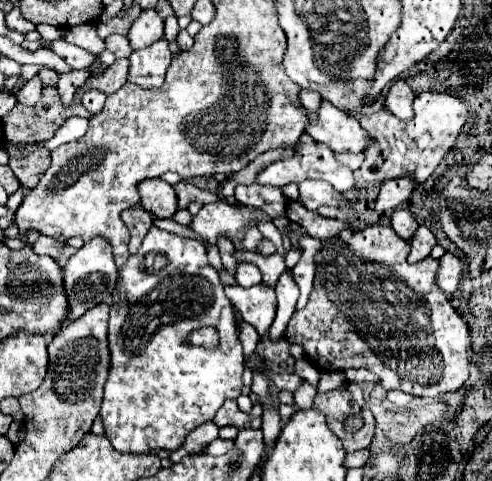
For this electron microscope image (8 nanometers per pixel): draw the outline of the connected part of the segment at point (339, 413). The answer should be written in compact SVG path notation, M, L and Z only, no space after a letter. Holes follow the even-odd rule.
M344 382L338 390L316 394L314 410L322 412L326 416L326 424L334 434L364 434L364 426L370 422L374 424L374 420L370 416L364 418L364 398L362 398L360 386L350 384L350 382ZM350 416L362 418L364 426L356 432L348 432L344 428L344 424Z

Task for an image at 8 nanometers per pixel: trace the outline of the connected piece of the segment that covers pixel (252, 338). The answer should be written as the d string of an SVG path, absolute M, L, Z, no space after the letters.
M242 322L239 339L242 343L244 356L247 358L256 349L259 335L252 325Z

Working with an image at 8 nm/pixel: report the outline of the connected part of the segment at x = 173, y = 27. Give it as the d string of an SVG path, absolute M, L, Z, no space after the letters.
M176 16L166 18L166 20L164 20L164 38L166 38L168 42L176 42L178 32L180 32L180 26L178 26L178 22L176 22Z

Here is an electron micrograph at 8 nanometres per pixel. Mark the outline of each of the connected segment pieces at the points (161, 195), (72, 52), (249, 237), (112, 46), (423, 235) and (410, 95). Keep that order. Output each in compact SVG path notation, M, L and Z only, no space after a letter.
M150 178L138 184L142 208L152 212L156 218L172 218L178 210L178 200L172 184L162 178Z
M66 40L48 42L48 48L54 50L56 54L60 54L72 68L86 68L96 60L96 54L92 54L88 50L82 50L82 48L74 46L74 44L68 44Z
M250 226L248 232L246 232L246 236L244 236L244 248L250 250L250 252L256 252L258 244L262 244L262 240L264 240L262 232L256 226Z
M120 34L108 36L104 42L106 42L106 48L108 48L116 58L128 58L128 56L132 54L132 48L130 48L130 42L128 42L126 36L120 36Z
M420 226L418 228L418 234L412 238L412 250L410 250L410 260L412 262L418 262L420 258L426 258L430 256L432 248L436 246L436 236L432 234L430 228L426 226Z
M398 80L392 84L388 96L386 96L386 108L400 120L412 120L414 118L414 104L416 94L410 90L410 86L404 80Z

